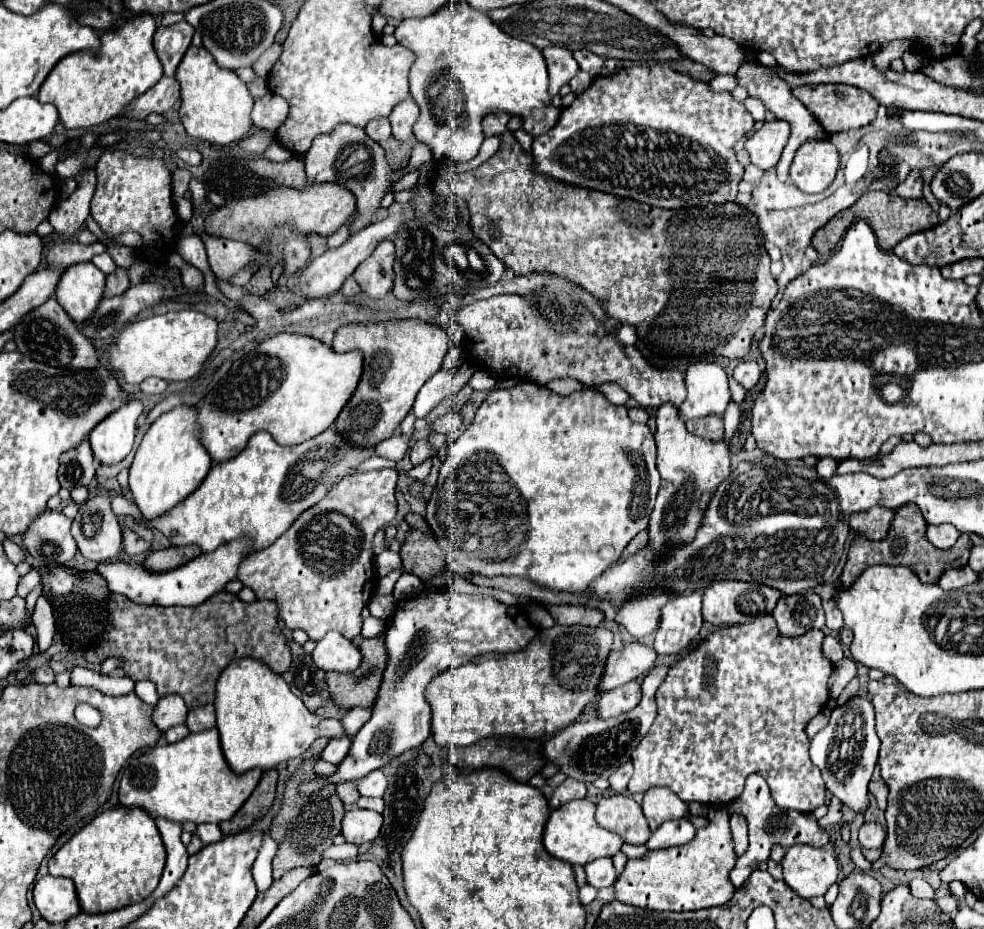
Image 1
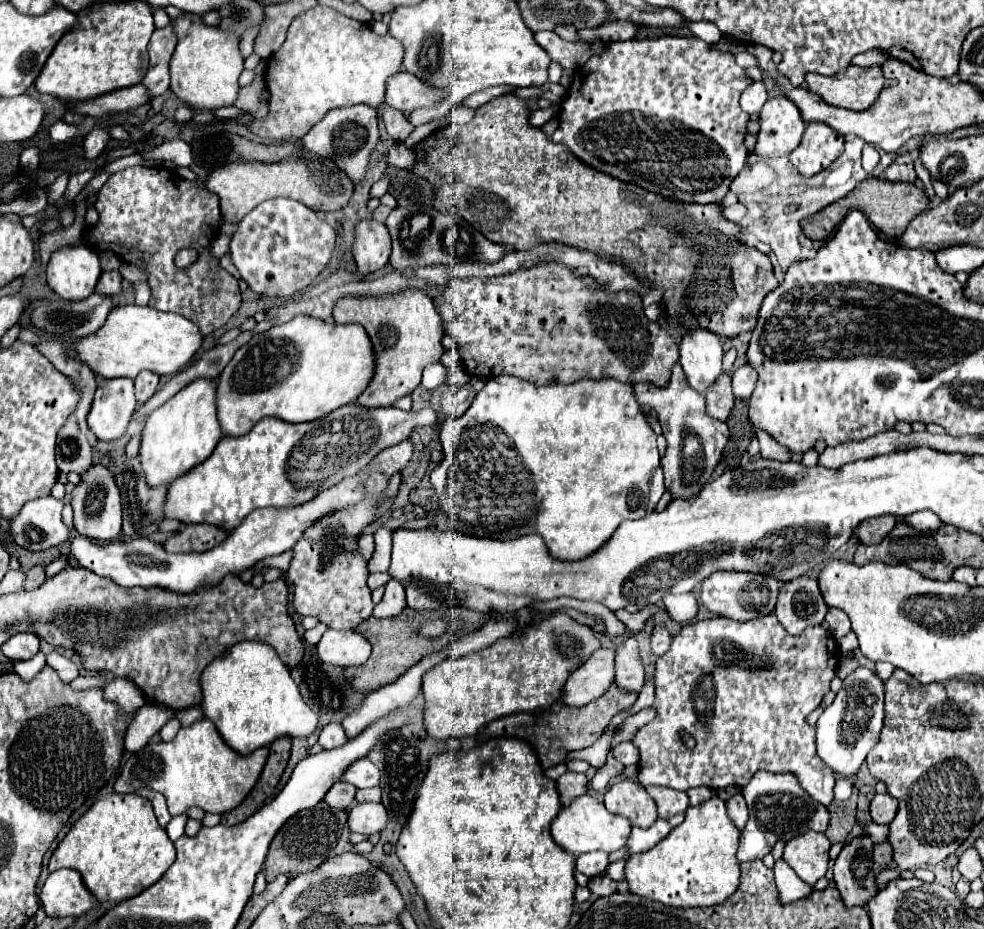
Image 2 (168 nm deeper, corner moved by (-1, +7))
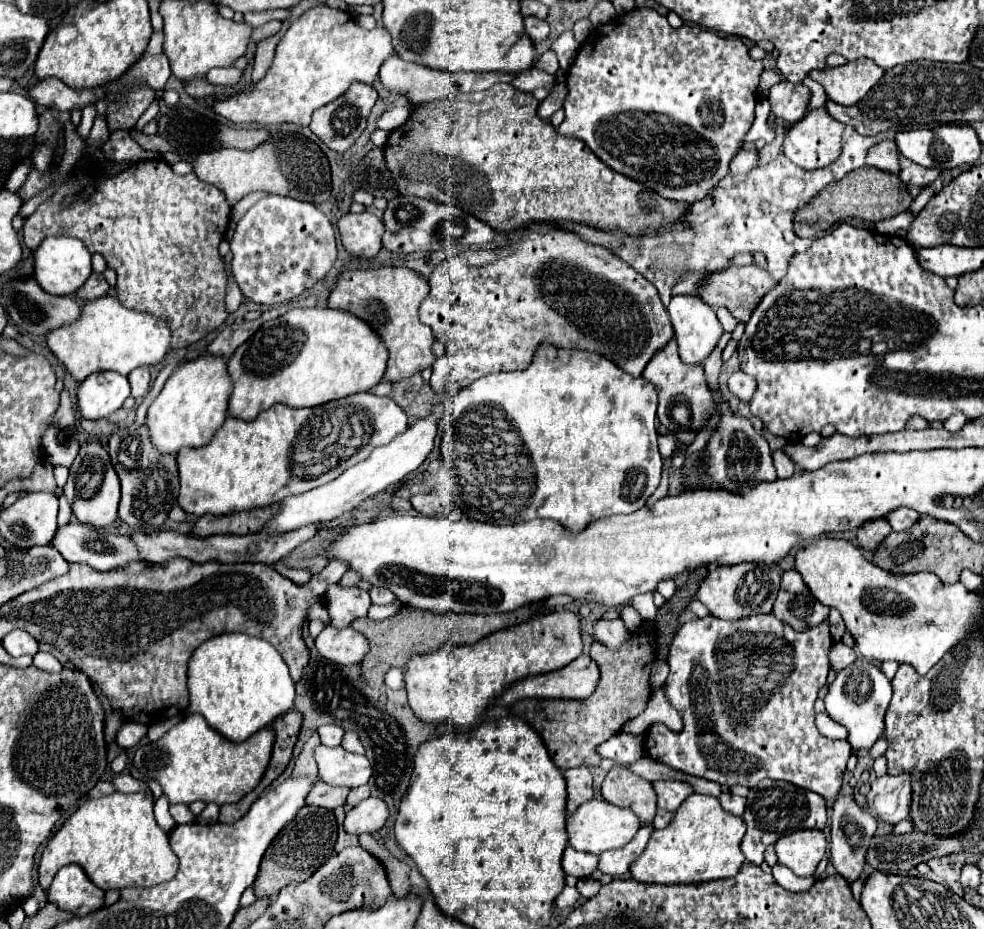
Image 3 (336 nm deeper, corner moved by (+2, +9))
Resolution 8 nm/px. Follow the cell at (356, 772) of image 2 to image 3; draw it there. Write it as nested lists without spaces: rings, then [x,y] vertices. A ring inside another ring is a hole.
[[[324,747],[316,749],[318,775],[328,785],[344,785],[344,787],[360,787],[366,785],[372,775],[372,765],[366,755],[348,753],[342,747]]]

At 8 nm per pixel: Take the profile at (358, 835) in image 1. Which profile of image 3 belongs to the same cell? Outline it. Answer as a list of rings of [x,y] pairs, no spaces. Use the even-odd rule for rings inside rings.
[[[368,797],[346,813],[344,829],[348,833],[354,833],[354,835],[374,833],[374,831],[382,829],[386,819],[388,819],[386,803],[378,797]]]

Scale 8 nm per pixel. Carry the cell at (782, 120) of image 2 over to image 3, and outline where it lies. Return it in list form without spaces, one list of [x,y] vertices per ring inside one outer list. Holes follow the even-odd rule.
[[[780,81],[770,89],[768,95],[772,113],[778,119],[784,119],[788,123],[794,123],[804,117],[804,109],[810,101],[810,91],[804,85],[794,85],[788,81]]]

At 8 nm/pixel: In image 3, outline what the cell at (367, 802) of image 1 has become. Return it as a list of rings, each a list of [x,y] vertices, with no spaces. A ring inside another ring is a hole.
[[[364,785],[364,787],[358,787],[358,789],[352,789],[350,791],[350,795],[348,795],[348,805],[350,807],[354,807],[354,805],[358,805],[360,801],[364,801],[366,797],[370,797],[370,787],[368,785]]]

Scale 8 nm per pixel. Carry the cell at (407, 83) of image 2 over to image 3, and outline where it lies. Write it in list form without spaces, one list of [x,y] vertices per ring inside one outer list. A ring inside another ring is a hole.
[[[392,55],[380,69],[380,81],[388,91],[404,95],[412,105],[430,105],[456,93],[450,73],[426,69]]]

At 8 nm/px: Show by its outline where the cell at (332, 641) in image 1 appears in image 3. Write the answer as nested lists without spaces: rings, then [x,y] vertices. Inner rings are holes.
[[[326,625],[324,631],[316,637],[316,649],[322,657],[338,665],[354,665],[360,663],[368,653],[368,641],[352,627],[336,629]]]

